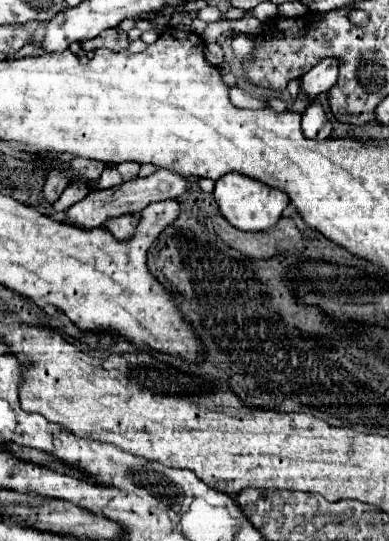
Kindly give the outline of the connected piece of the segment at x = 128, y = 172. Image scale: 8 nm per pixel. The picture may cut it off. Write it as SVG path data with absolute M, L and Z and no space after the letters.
M120 163L118 165L118 173L122 175L124 181L132 181L138 177L138 171L140 171L140 165L138 163Z

